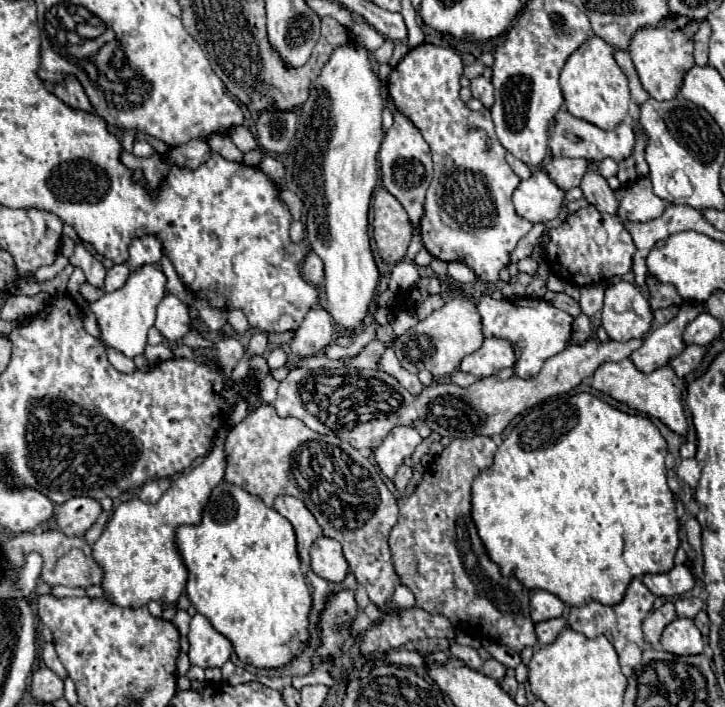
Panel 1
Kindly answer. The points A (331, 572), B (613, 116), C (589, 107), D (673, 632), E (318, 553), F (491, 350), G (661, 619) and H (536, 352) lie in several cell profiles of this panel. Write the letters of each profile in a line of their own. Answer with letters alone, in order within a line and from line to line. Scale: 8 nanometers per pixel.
A E
B C
D
F
G
H

